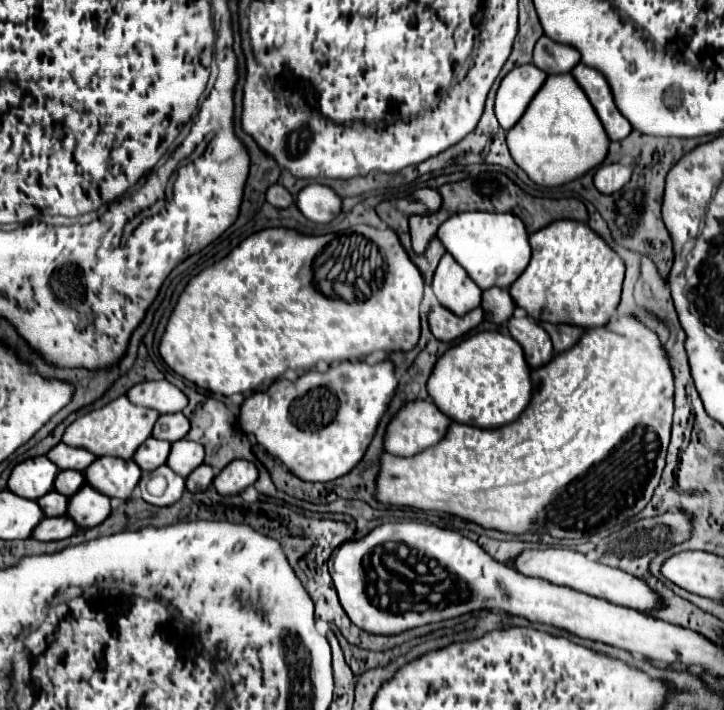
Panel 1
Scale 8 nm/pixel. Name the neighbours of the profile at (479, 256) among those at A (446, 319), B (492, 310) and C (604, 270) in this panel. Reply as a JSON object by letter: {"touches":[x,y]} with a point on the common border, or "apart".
{"A":"apart","B":{"touches":[496,286]},"C":{"touches":[527,264]}}

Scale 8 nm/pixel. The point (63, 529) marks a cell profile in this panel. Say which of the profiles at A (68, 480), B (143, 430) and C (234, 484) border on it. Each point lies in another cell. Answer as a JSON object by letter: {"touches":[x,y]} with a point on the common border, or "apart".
{"A":"apart","B":"apart","C":"apart"}

